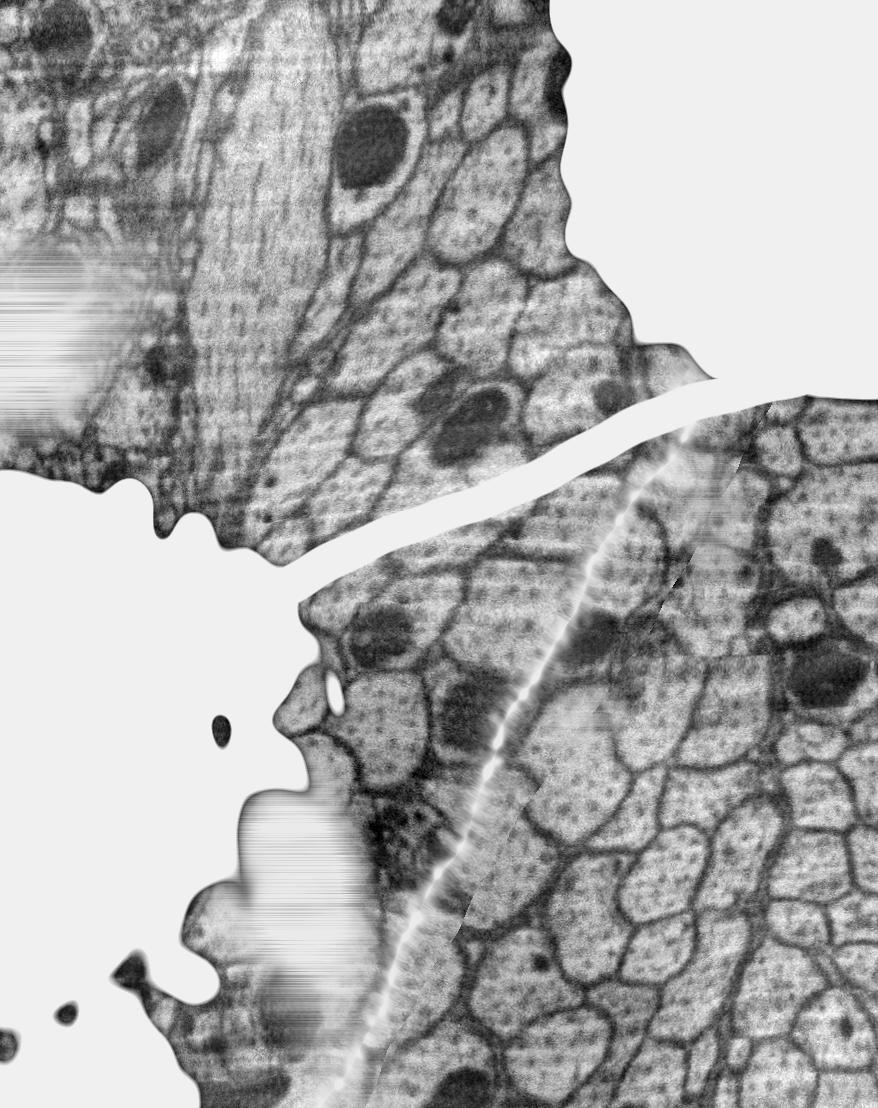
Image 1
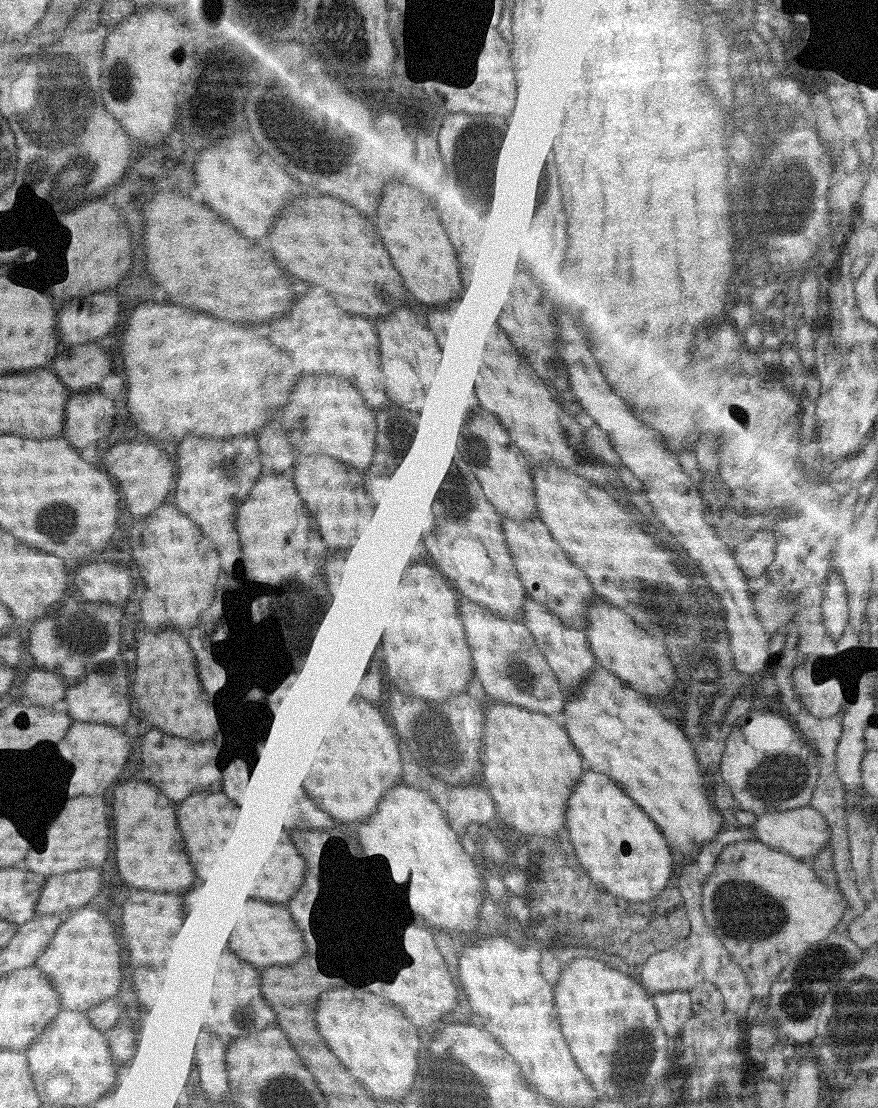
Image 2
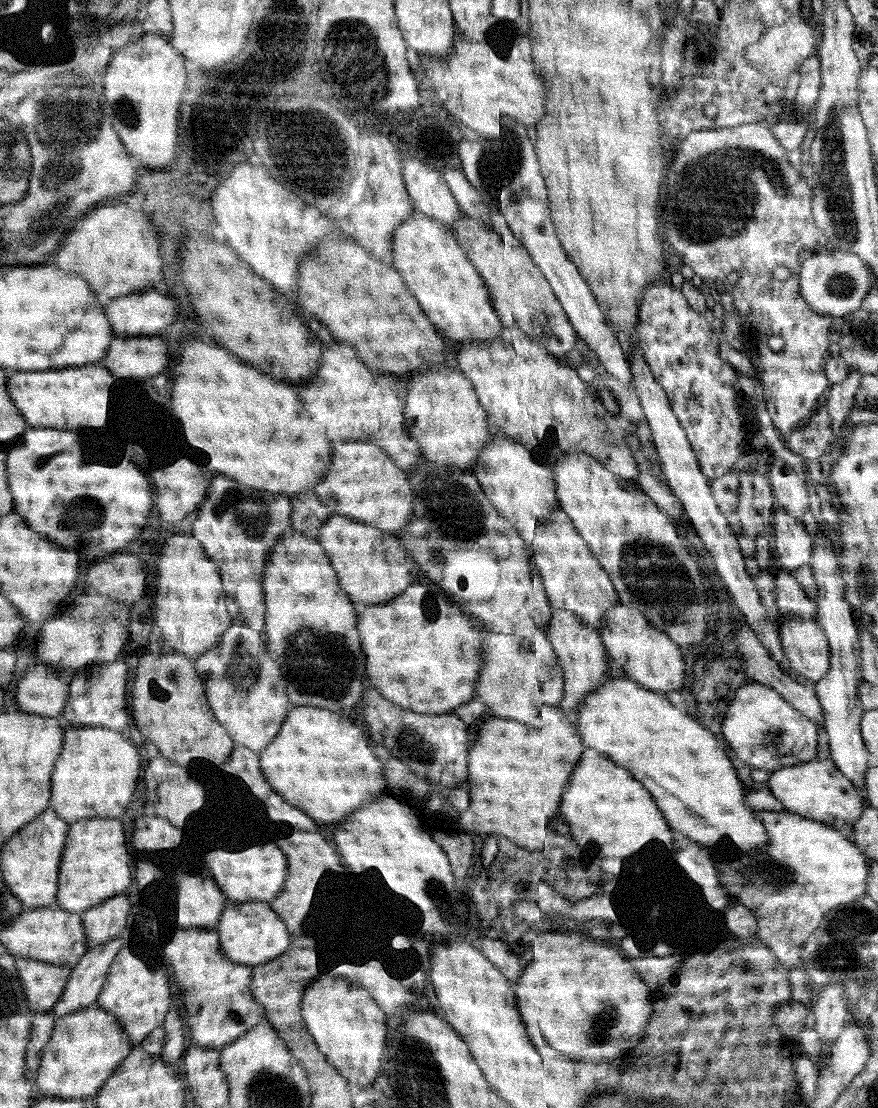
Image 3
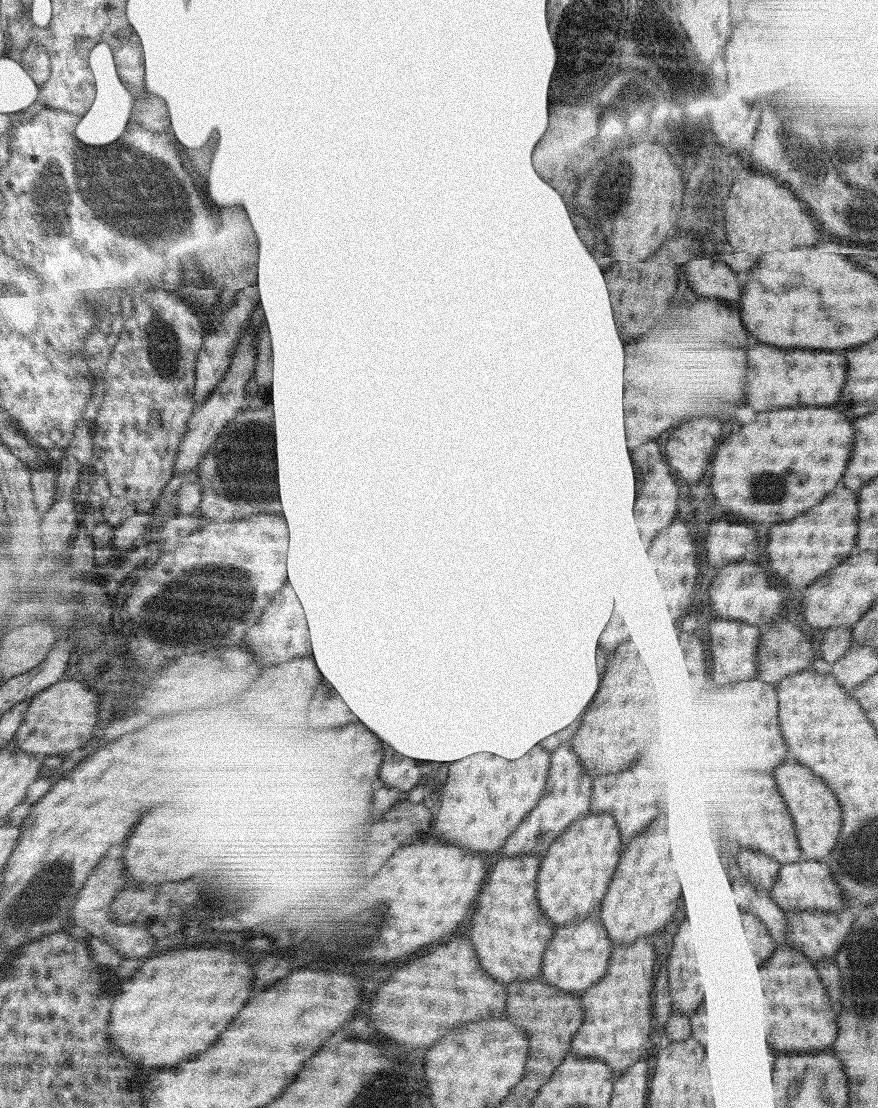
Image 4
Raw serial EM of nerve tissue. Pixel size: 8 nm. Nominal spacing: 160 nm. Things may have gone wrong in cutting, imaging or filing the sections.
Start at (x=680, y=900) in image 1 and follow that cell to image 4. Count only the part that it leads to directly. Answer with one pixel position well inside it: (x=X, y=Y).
(x=573, y=875)

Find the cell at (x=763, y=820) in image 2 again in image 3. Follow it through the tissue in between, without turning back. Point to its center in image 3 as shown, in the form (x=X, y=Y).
(x=818, y=791)

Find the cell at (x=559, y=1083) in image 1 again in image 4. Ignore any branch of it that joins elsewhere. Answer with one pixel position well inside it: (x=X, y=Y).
(x=472, y=1068)

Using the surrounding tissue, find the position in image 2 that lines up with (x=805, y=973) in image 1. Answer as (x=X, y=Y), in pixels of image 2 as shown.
(x=37, y=956)

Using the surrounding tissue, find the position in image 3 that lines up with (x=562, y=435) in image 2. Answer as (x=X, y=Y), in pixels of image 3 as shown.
(x=555, y=395)

